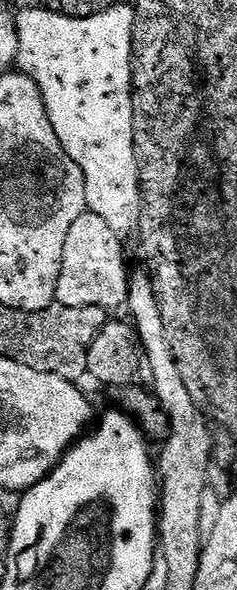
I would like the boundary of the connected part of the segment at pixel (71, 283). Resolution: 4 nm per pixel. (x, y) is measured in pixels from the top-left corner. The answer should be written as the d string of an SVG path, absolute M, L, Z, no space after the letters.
M90 211L81 215L73 227L69 227L69 239L65 241L63 271L59 276L58 304L69 307L101 307L114 311L128 300L127 253L123 250L124 238Z

